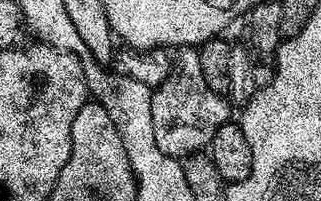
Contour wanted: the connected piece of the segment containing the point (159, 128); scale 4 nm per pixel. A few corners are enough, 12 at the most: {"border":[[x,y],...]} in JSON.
{"border":[[194,47],[151,97],[157,149],[202,152],[232,118]]}

